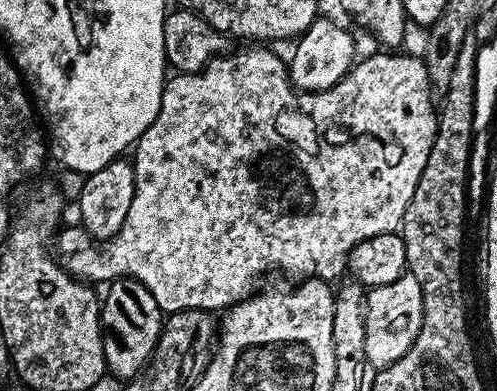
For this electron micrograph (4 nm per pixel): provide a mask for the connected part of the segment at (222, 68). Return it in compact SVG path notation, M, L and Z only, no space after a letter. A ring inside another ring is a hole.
M253 45L250 51L237 51L234 55L230 53L222 53L206 63L202 71L191 71L188 73L177 73L172 77L166 78L165 88L163 89L163 97L159 105L159 113L155 117L155 121L151 121L151 125L147 125L144 133L138 137L135 146L131 151L131 162L133 164L133 172L135 173L135 197L131 197L131 209L127 212L127 221L119 229L119 233L115 233L115 237L104 240L100 243L93 236L85 232L84 227L74 225L62 226L55 236L55 255L62 267L74 275L76 279L88 281L90 284L108 285L114 279L137 279L151 293L151 297L155 297L155 301L161 306L162 312L172 313L174 311L186 311L187 309L199 309L200 311L211 311L214 313L224 312L226 309L233 306L235 303L241 302L243 299L248 299L250 295L258 290L257 282L260 281L261 275L265 275L268 271L286 271L289 275L301 275L297 277L312 277L315 279L323 279L326 281L340 280L346 274L349 266L349 250L355 245L359 245L363 241L367 241L367 237L375 237L379 233L387 233L388 231L397 231L403 221L403 213L407 213L407 205L411 205L411 197L415 197L415 185L419 185L419 177L423 173L423 165L427 165L427 157L431 153L431 145L437 136L437 113L438 108L435 106L434 96L431 94L429 86L429 74L425 68L424 58L413 55L397 55L401 53L381 53L385 55L369 55L365 60L354 62L351 70L342 77L331 89L326 91L299 91L293 86L289 80L289 68L284 58L280 59L273 51L264 51L264 46ZM293 147L301 155L293 155Z

